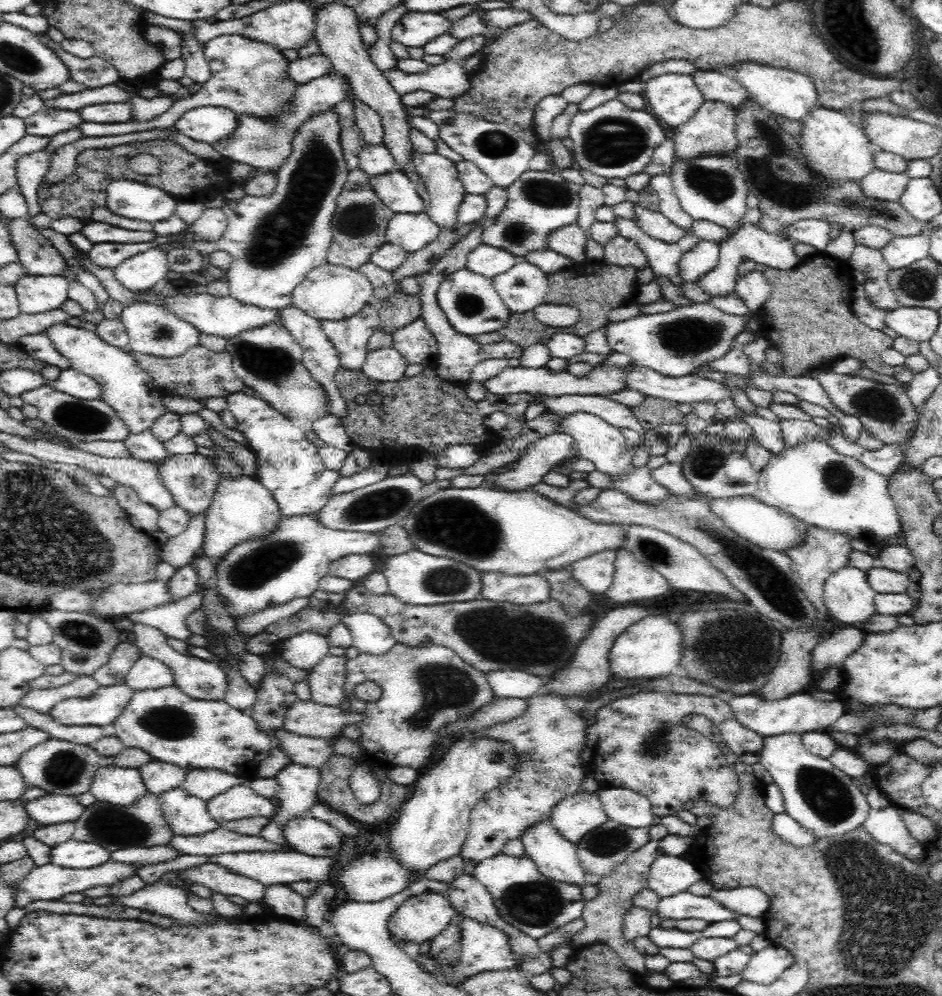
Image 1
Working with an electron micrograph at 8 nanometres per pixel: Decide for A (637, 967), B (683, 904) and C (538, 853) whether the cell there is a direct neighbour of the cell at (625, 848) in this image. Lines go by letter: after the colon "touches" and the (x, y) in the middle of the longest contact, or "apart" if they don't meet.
A: touches (624, 859)
B: apart
C: touches (579, 859)

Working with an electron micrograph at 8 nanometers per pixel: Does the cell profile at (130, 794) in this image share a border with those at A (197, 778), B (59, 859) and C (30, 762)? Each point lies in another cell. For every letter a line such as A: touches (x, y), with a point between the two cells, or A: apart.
A: apart
B: apart
C: touches (93, 777)

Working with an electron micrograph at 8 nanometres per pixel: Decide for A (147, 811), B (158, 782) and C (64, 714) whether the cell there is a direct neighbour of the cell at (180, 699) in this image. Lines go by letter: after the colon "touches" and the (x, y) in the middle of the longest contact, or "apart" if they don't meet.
A: apart
B: touches (171, 763)
C: touches (124, 708)

